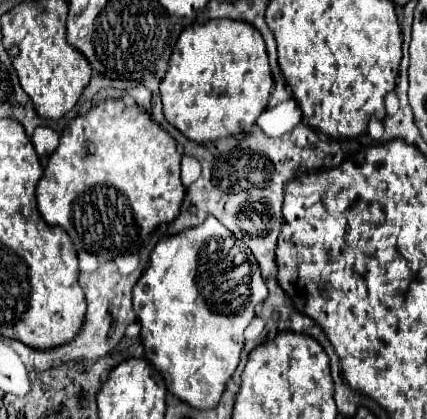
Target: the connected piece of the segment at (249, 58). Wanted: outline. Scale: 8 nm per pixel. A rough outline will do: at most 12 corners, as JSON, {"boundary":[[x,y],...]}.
{"boundary":[[240,20],[180,34],[166,120],[202,144],[266,108],[264,40]]}

